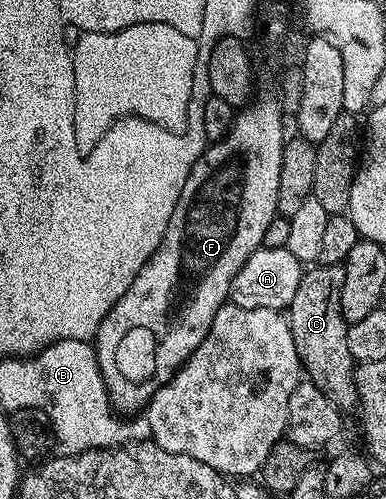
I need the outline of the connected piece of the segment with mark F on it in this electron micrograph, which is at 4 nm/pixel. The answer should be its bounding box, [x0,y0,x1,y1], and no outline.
[93,98,285,413]

